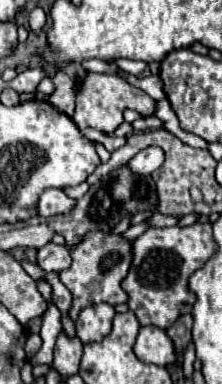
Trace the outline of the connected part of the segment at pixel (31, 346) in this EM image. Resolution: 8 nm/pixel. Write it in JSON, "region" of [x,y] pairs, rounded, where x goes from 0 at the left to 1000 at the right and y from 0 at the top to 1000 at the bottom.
{"region":[[[135,870],[126,885],[117,885],[117,901],[108,901],[108,911],[117,911],[117,932],[135,938],[144,927],[162,927],[162,917],[180,911],[180,901],[189,901],[180,875],[171,875],[171,870]]]}

